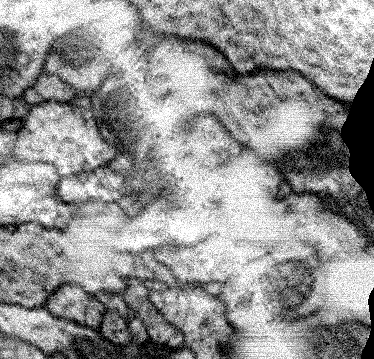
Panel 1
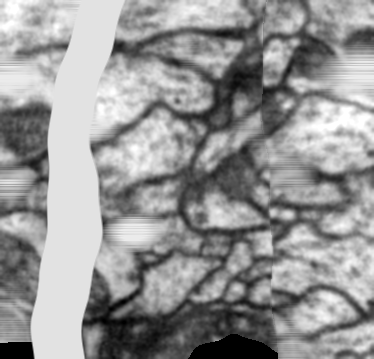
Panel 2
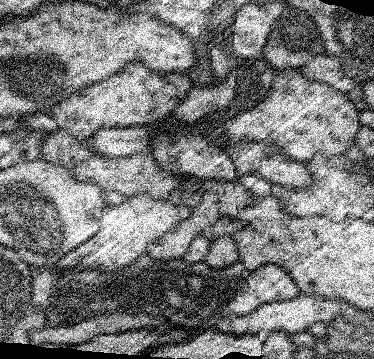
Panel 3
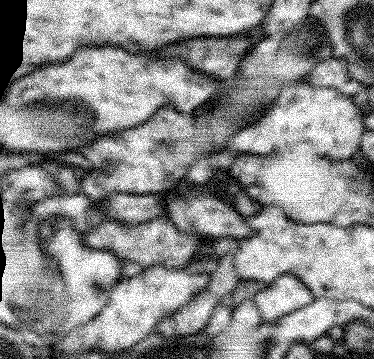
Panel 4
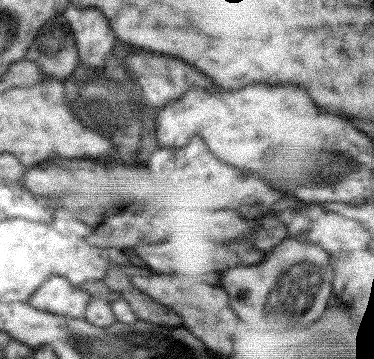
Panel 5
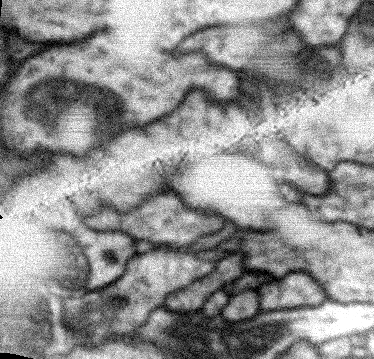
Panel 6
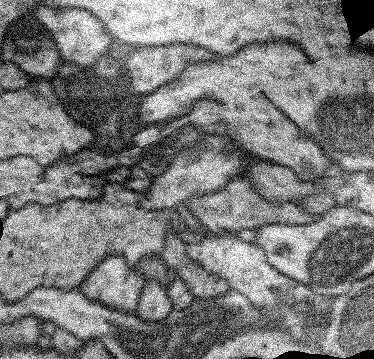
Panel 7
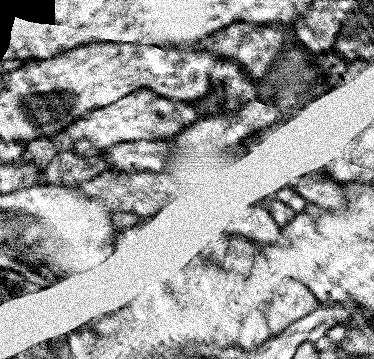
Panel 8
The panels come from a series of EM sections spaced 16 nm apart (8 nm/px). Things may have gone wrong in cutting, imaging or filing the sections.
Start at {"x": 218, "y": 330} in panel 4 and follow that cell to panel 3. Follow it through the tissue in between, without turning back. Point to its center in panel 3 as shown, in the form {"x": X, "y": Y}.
{"x": 199, "y": 246}

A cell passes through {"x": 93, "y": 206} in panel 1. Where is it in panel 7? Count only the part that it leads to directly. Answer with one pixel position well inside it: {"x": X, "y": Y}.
{"x": 117, "y": 175}

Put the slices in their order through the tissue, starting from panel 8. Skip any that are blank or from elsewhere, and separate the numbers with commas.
8, 2, 3, 4, 5, 7, 6, 1

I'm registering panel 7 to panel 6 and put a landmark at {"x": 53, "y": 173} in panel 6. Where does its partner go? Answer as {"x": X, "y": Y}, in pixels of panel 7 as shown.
{"x": 373, "y": 184}

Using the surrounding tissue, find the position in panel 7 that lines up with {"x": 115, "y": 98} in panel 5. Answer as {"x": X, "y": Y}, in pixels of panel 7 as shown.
{"x": 99, "y": 93}

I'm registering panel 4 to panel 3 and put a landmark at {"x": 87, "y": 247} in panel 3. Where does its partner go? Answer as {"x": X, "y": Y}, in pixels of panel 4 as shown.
{"x": 91, "y": 326}

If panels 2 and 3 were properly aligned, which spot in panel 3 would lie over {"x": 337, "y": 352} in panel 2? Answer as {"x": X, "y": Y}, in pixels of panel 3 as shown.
{"x": 271, "y": 327}

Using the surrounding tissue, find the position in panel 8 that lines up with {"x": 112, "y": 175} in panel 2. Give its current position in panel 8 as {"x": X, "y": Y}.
{"x": 86, "y": 141}

